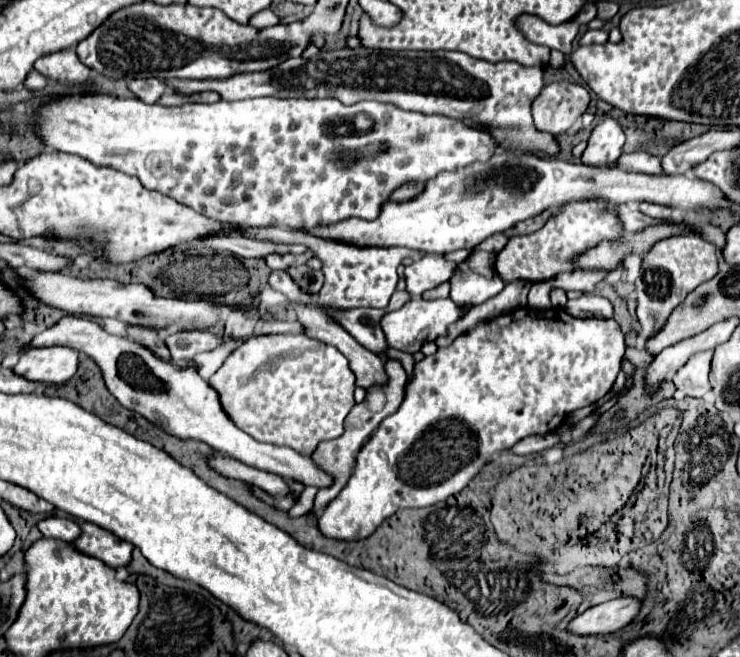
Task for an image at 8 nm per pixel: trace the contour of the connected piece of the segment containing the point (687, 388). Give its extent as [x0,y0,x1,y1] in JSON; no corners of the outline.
[674,351,714,397]

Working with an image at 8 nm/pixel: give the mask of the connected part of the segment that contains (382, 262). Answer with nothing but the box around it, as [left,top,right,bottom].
[246,227,412,311]

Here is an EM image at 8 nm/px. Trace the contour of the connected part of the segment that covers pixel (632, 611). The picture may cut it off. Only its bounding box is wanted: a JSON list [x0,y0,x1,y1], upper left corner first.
[566,597,640,635]

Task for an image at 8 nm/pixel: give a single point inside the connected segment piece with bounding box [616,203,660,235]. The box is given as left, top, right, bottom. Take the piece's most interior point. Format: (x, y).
(632, 219)

